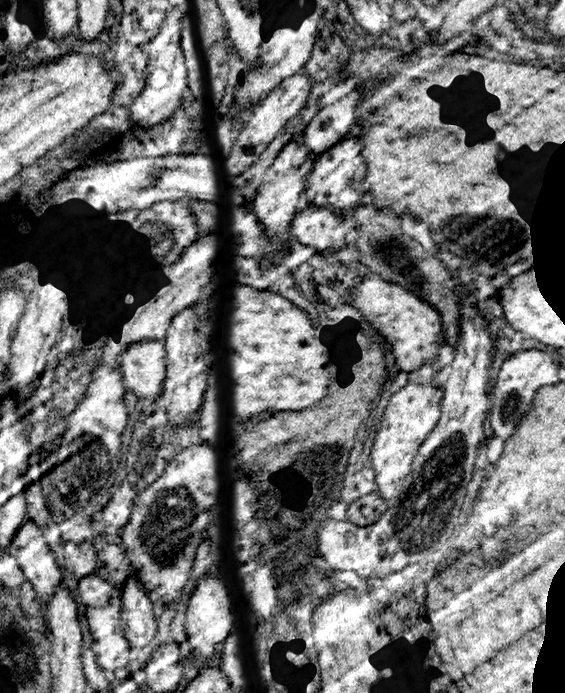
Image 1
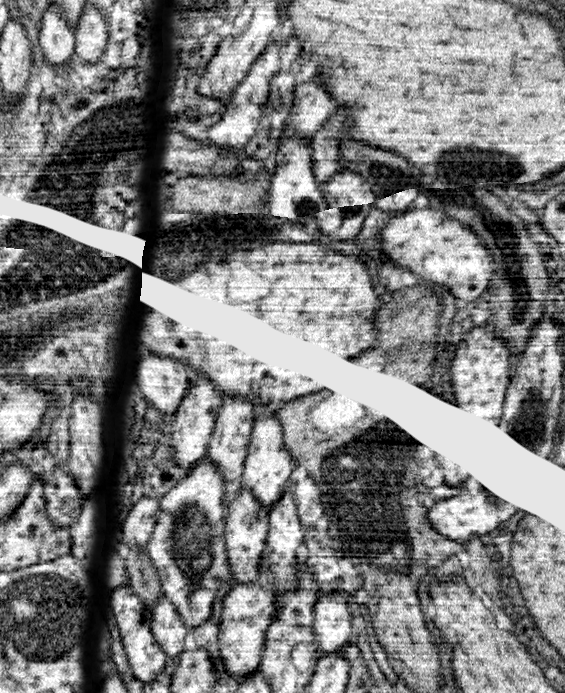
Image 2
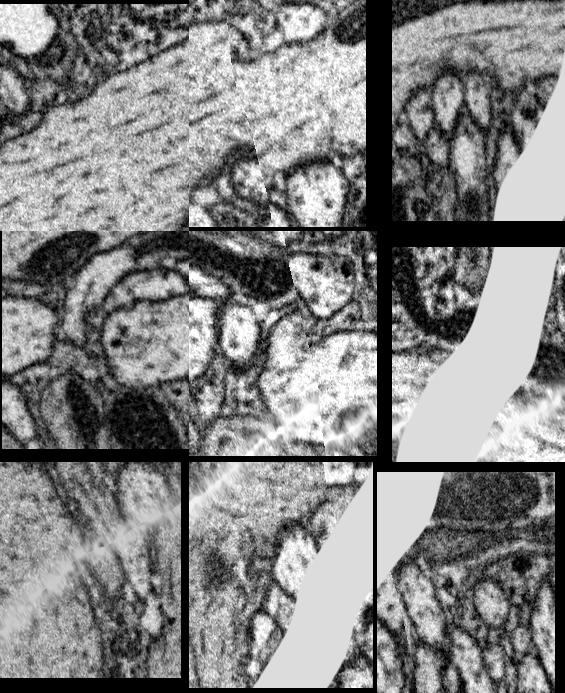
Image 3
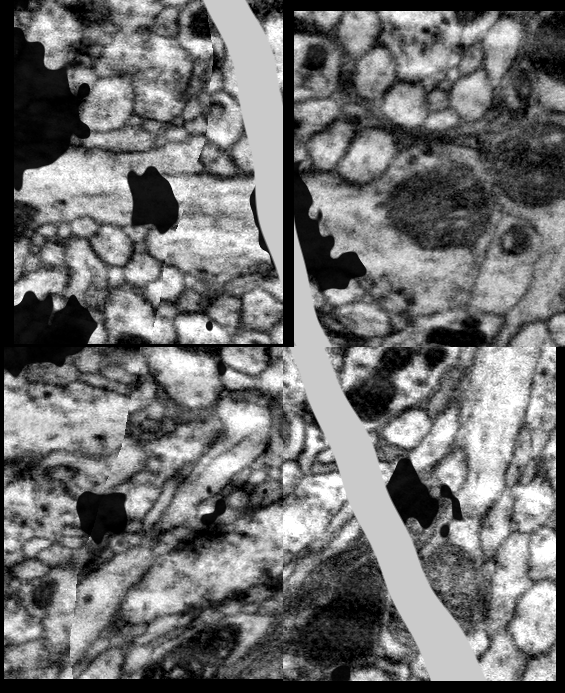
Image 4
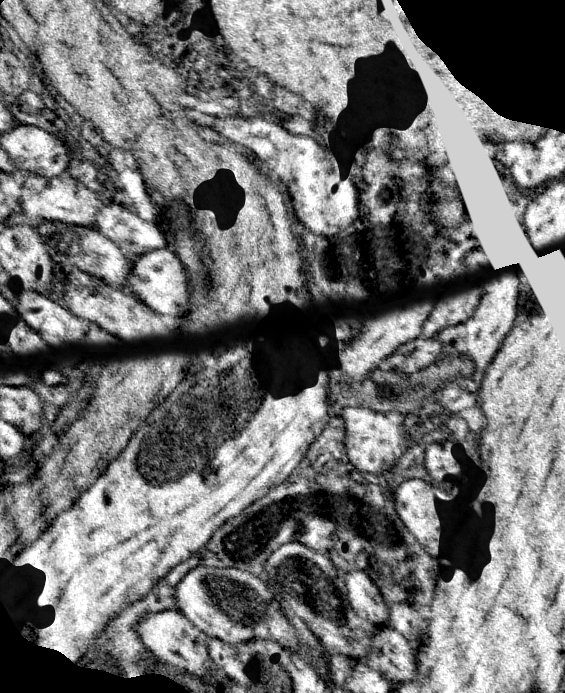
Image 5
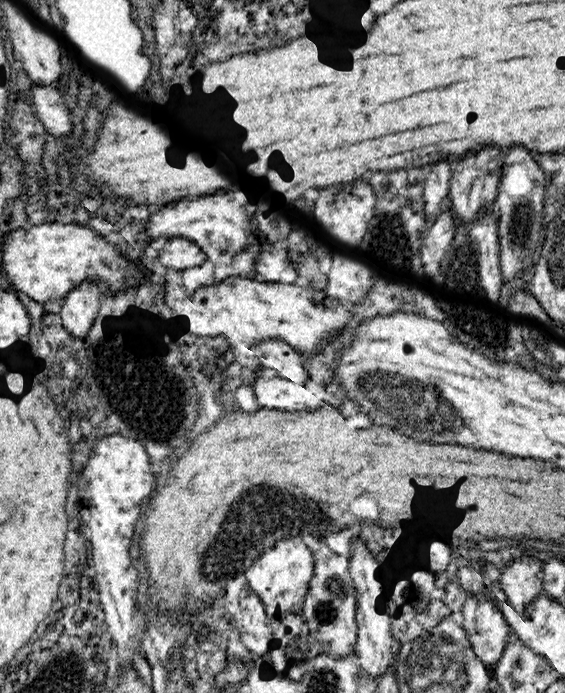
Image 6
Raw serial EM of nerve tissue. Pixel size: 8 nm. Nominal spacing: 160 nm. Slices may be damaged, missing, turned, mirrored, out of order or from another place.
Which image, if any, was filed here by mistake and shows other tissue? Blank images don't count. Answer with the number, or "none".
4

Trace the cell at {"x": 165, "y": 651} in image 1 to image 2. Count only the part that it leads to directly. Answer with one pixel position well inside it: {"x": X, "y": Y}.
{"x": 193, "y": 679}

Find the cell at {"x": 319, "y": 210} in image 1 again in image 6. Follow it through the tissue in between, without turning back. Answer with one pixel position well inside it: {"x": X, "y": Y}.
{"x": 178, "y": 254}

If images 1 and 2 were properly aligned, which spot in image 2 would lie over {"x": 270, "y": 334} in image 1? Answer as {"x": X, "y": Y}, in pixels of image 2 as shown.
{"x": 347, "y": 284}

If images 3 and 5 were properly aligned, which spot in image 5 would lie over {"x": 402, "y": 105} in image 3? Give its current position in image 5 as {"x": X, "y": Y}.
{"x": 453, "y": 638}

